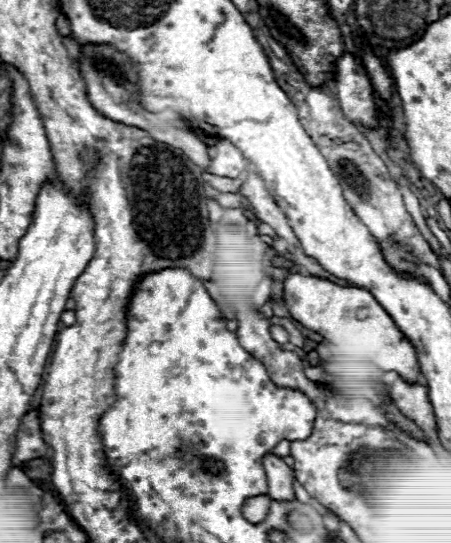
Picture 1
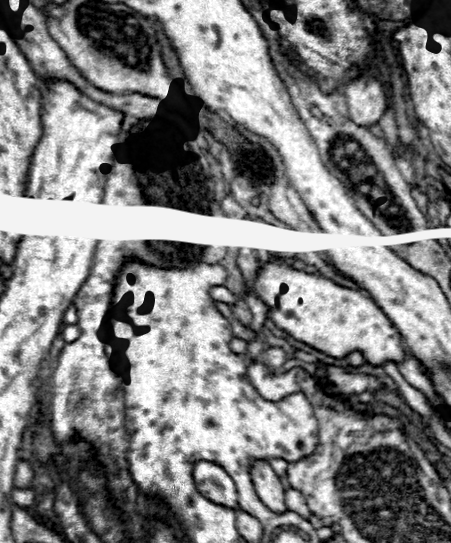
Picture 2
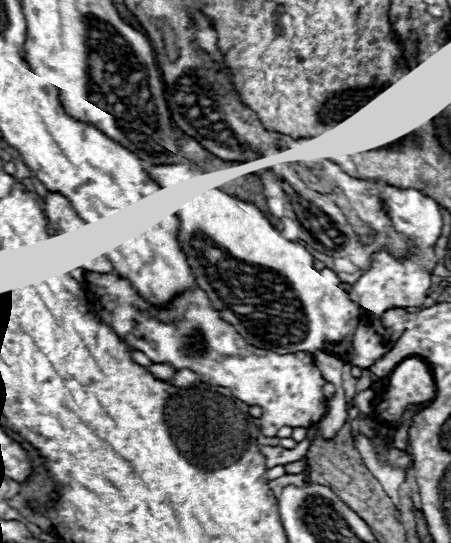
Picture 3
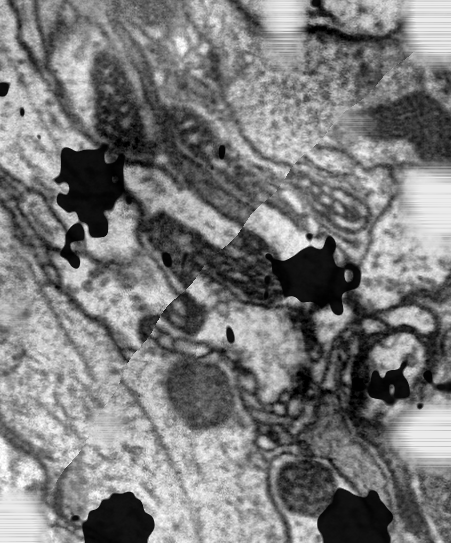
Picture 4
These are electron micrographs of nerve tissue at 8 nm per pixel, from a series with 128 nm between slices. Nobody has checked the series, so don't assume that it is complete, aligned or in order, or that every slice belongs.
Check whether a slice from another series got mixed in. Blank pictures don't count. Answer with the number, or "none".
none

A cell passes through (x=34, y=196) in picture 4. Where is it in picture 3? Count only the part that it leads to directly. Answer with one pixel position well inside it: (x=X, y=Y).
(x=59, y=213)

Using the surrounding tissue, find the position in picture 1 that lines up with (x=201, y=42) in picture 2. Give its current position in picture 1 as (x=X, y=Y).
(x=200, y=70)

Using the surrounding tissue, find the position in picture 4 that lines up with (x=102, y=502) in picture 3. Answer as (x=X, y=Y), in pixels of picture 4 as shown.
(x=91, y=468)

